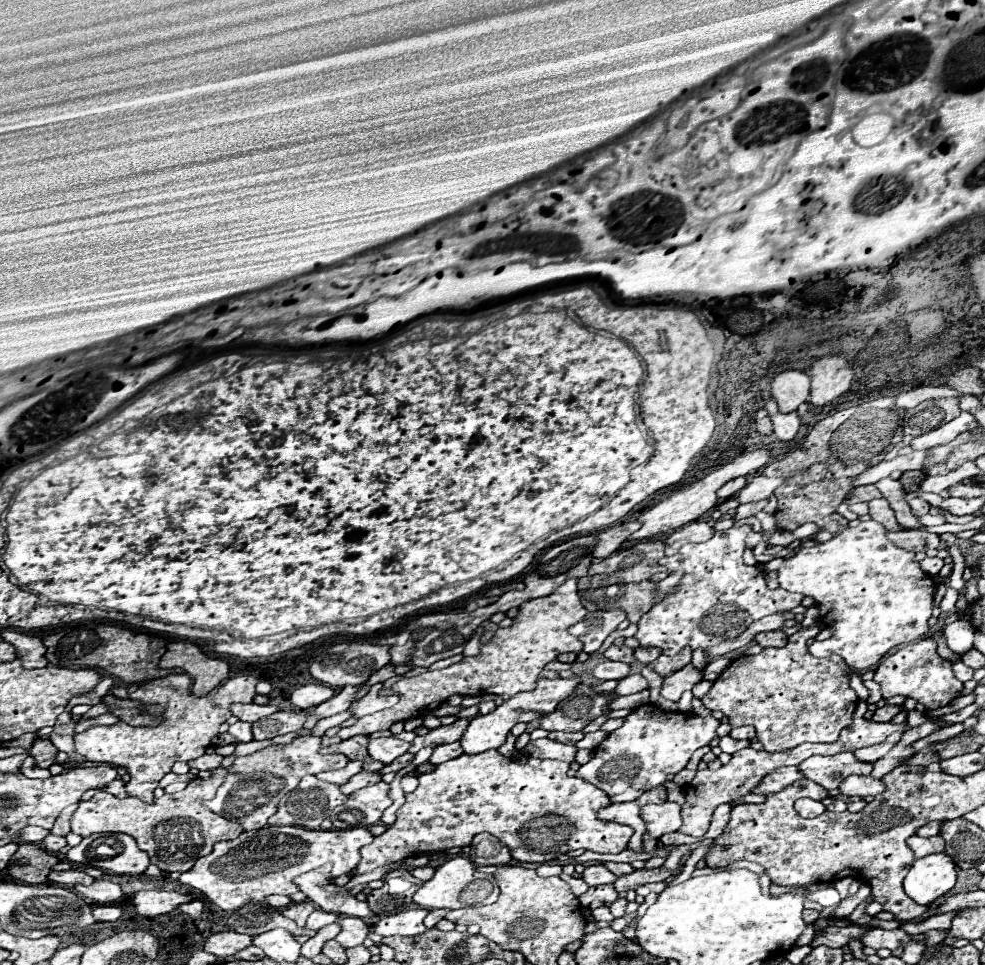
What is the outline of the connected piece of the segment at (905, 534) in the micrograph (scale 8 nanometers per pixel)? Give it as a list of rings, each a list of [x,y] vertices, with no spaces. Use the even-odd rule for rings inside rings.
[[[889,531],[887,537],[895,545],[899,545],[901,549],[905,547],[911,553],[937,549],[937,545],[939,545],[939,535],[933,535],[933,533],[927,533],[927,531]]]

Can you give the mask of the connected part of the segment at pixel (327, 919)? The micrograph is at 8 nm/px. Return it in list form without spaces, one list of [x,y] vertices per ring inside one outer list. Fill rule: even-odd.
[[[317,909],[317,911],[313,911],[313,913],[309,915],[309,919],[307,919],[307,927],[309,927],[309,929],[321,929],[323,925],[335,923],[337,919],[339,919],[339,915],[335,915],[335,913],[327,913],[327,911]]]

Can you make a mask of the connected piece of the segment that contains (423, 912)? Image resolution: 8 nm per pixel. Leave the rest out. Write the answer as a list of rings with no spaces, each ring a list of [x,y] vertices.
[[[409,909],[397,915],[387,915],[381,917],[379,923],[373,927],[373,931],[381,937],[389,937],[389,935],[419,935],[425,933],[427,927],[423,925],[423,919],[429,915],[427,909]]]

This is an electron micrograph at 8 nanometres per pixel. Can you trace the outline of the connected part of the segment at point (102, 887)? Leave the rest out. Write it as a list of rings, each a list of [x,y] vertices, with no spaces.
[[[93,881],[93,885],[85,887],[85,885],[75,885],[73,887],[75,893],[79,893],[81,897],[89,899],[91,903],[117,903],[123,897],[123,891],[117,883],[113,881]]]

